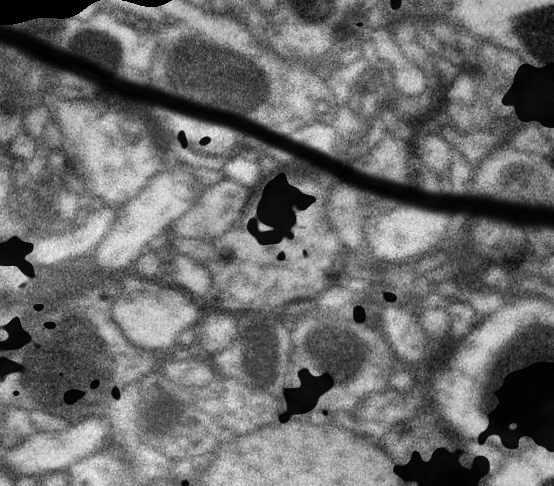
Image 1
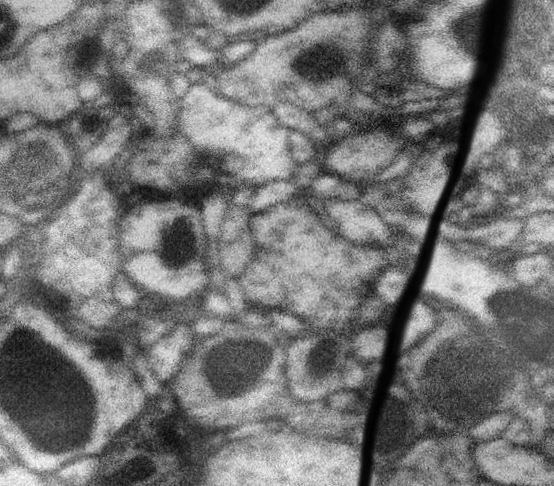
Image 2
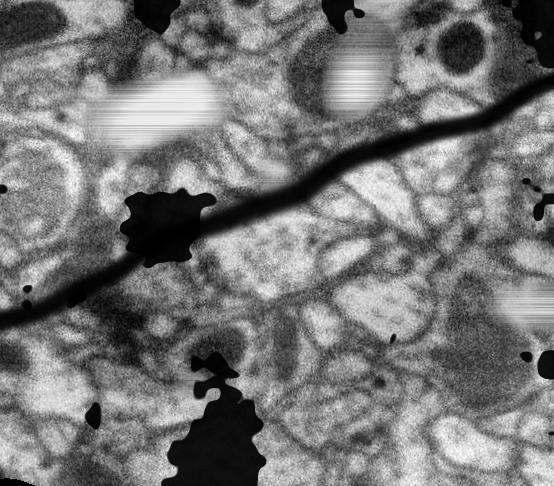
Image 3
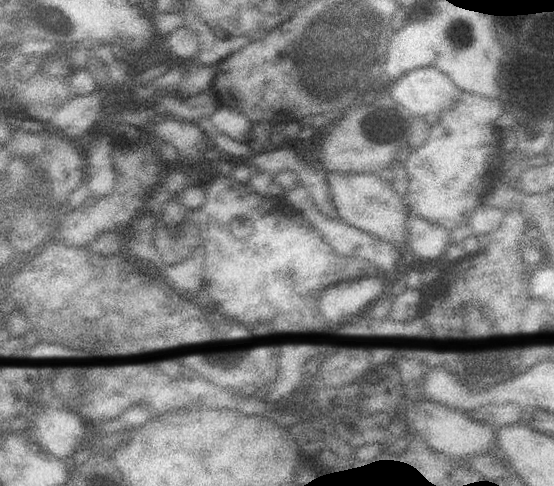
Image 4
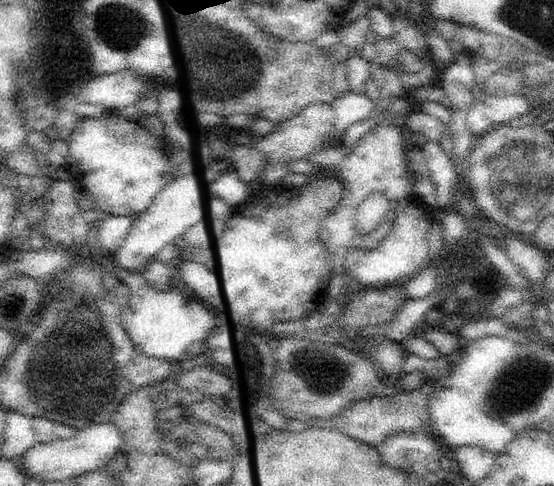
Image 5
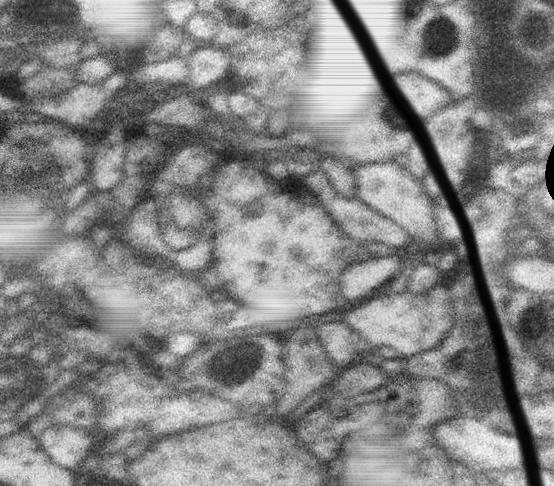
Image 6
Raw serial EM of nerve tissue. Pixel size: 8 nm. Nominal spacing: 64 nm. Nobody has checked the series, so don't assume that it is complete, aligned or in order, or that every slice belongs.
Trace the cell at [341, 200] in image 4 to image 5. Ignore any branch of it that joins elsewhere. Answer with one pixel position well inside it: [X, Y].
[186, 199]

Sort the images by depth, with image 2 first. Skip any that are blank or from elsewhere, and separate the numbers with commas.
2, 1, 5, 3, 6, 4

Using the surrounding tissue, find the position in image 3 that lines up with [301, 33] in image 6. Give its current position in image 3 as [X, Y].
[289, 56]

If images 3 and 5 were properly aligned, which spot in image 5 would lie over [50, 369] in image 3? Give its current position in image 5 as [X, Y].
[482, 392]

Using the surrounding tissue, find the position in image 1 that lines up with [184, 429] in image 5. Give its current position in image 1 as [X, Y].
[175, 420]

